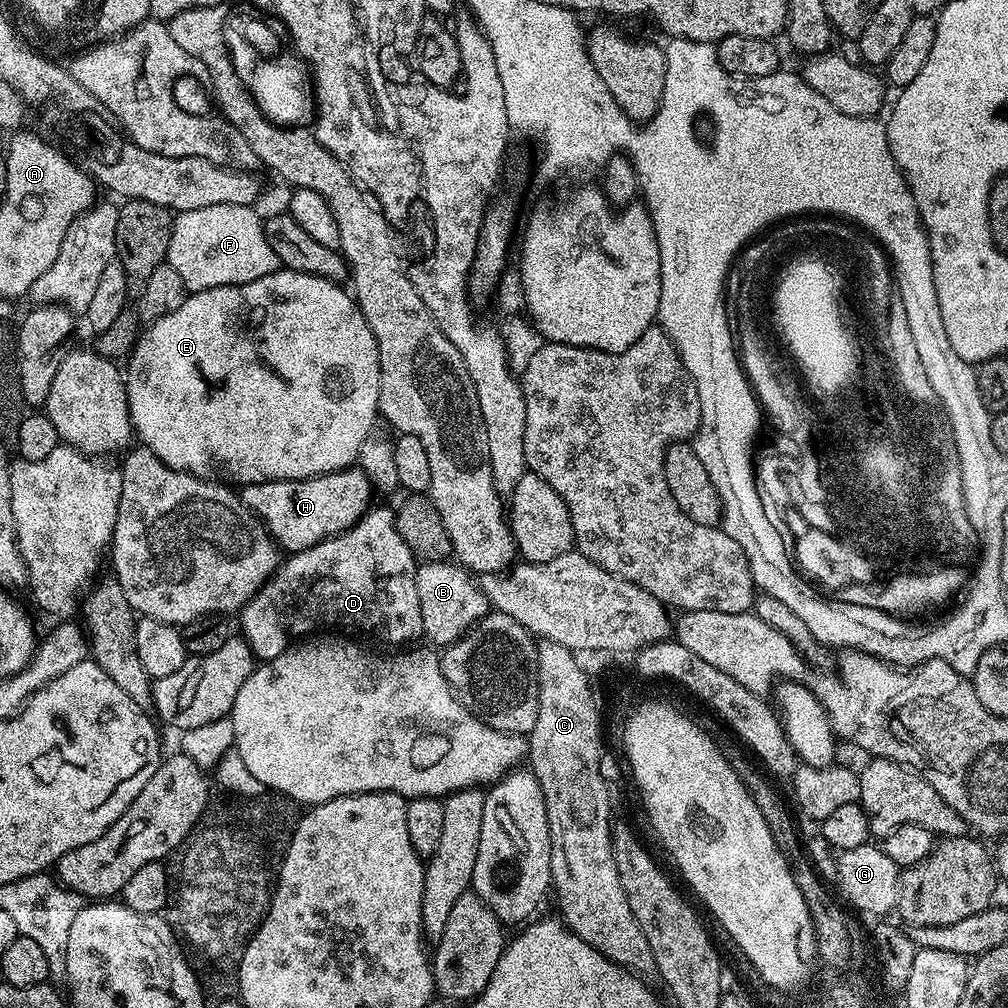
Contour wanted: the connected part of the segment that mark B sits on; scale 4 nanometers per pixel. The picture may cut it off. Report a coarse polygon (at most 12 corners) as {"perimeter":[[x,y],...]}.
{"perimeter":[[439,560],[416,569],[423,635],[439,646],[487,616],[467,568]]}

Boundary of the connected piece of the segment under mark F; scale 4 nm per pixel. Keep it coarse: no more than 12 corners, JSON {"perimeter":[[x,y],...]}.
{"perimeter":[[251,204],[175,213],[189,293],[281,271]]}

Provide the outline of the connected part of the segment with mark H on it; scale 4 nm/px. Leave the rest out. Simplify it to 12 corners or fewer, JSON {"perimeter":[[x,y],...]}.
{"perimeter":[[359,466],[246,484],[238,495],[285,553],[355,526],[374,489]]}

